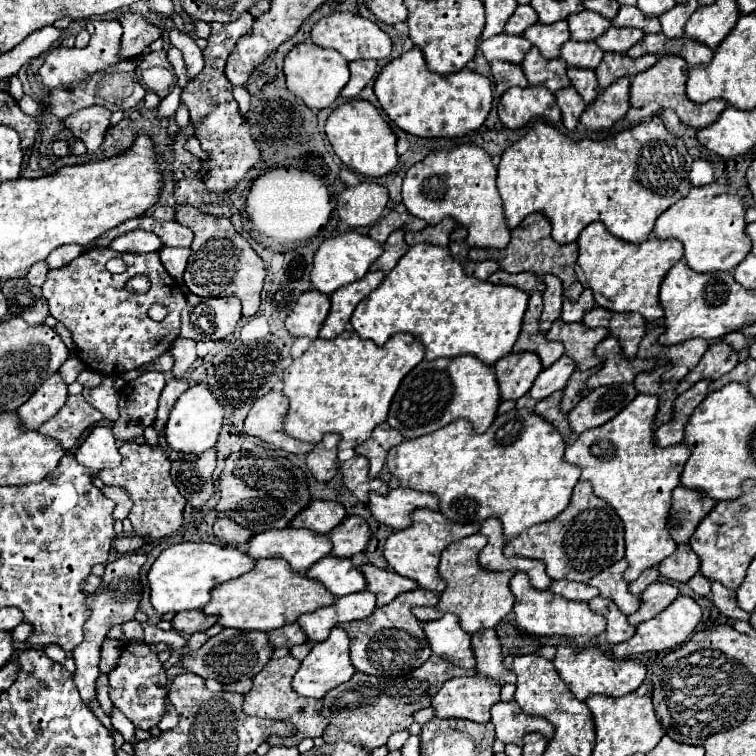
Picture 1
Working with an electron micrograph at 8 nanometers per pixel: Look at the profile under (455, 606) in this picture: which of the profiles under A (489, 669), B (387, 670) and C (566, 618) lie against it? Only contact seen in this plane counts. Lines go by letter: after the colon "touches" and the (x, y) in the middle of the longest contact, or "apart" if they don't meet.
A: touches (482, 629)
B: touches (423, 605)
C: touches (511, 591)

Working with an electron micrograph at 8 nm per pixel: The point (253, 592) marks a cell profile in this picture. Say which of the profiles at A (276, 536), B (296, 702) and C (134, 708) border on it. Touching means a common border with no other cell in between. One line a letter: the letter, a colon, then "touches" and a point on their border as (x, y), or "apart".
A: touches (285, 560)
B: apart
C: apart

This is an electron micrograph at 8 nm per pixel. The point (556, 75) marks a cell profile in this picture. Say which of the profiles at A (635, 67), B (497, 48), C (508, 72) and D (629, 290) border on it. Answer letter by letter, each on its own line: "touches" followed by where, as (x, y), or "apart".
A: apart
B: touches (525, 54)
C: touches (523, 73)
D: apart

